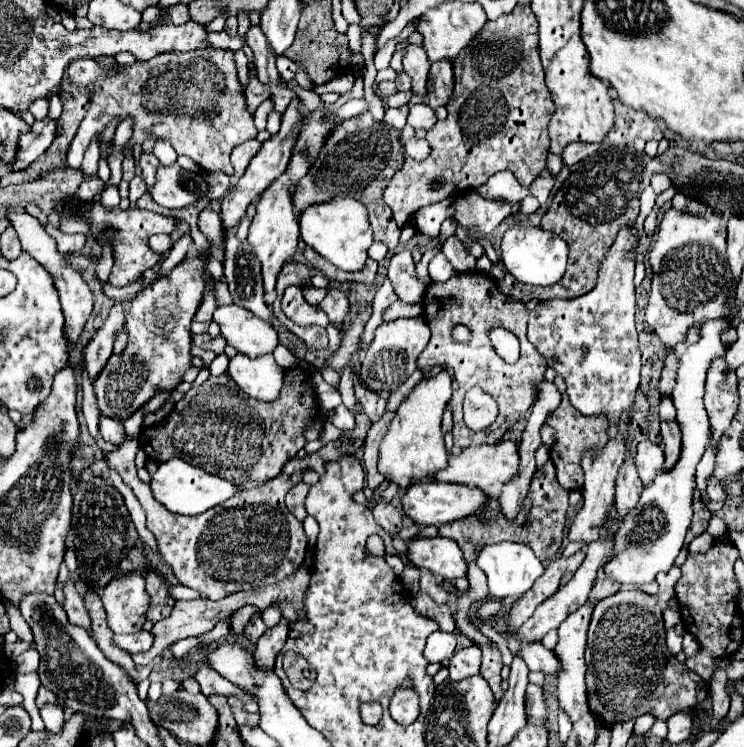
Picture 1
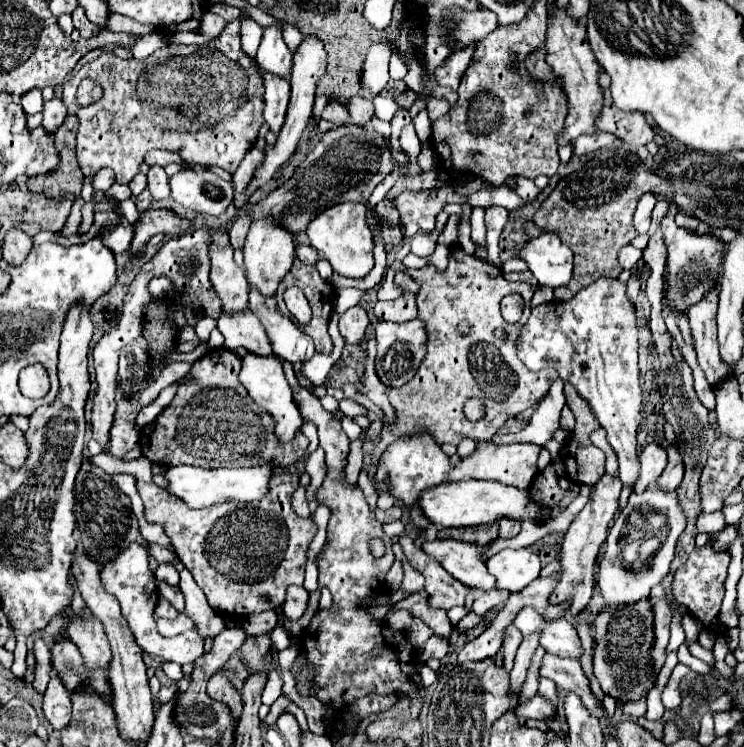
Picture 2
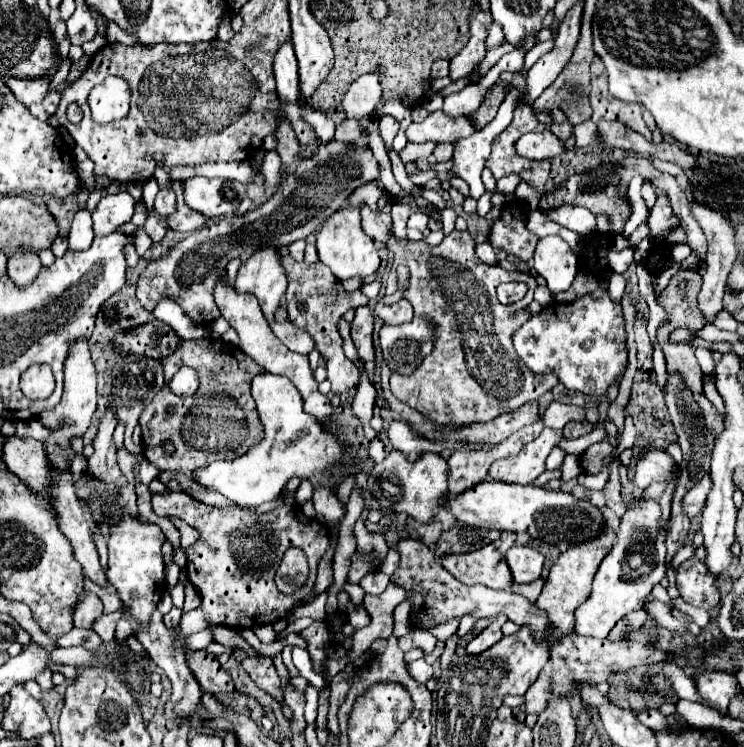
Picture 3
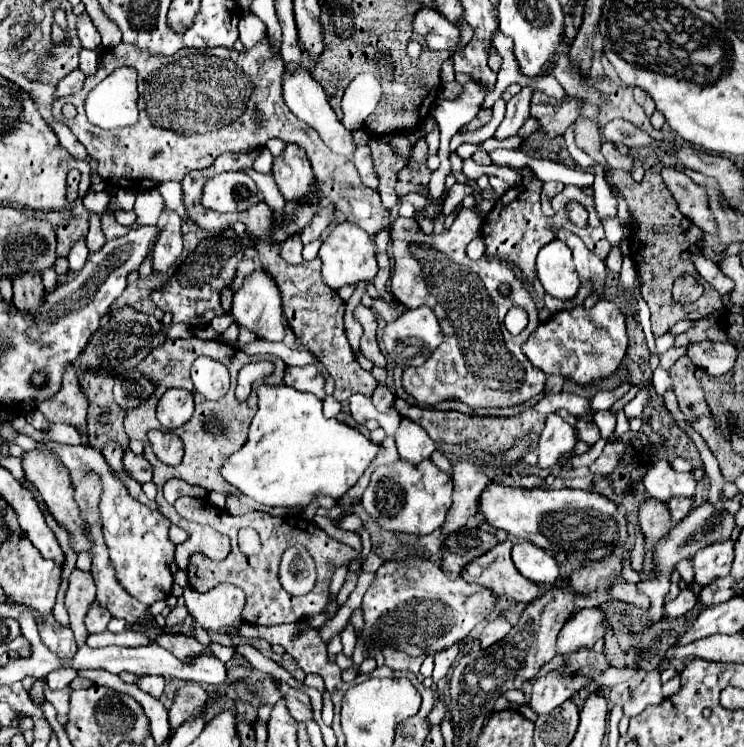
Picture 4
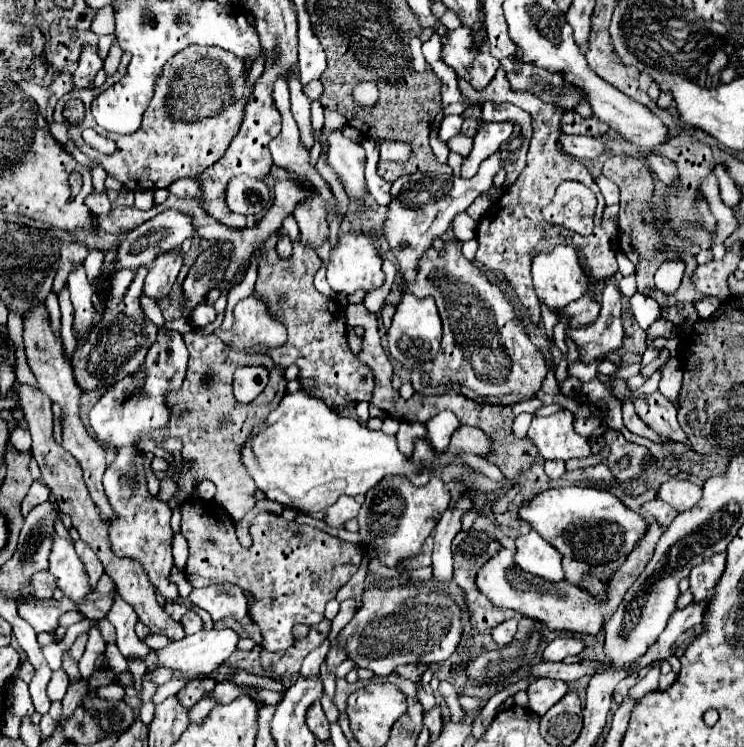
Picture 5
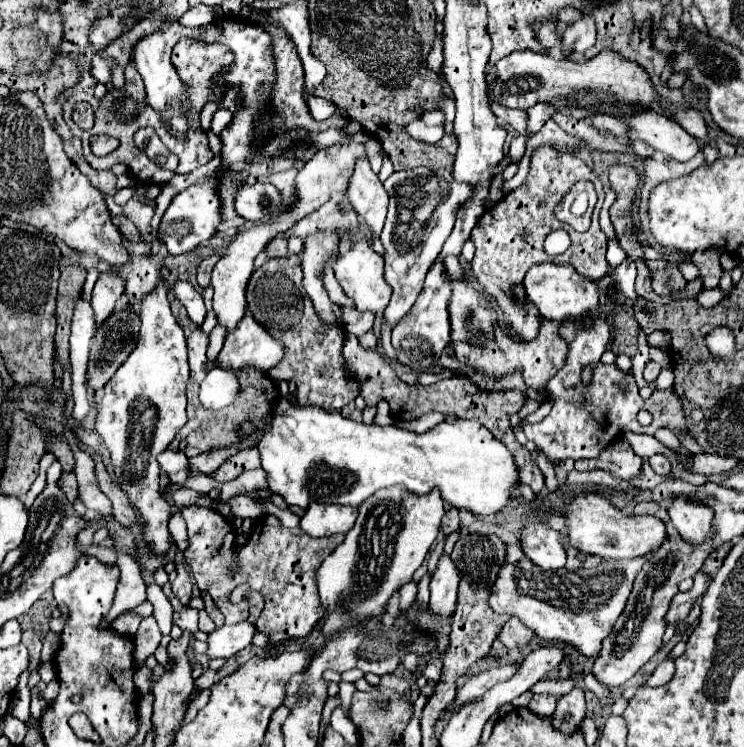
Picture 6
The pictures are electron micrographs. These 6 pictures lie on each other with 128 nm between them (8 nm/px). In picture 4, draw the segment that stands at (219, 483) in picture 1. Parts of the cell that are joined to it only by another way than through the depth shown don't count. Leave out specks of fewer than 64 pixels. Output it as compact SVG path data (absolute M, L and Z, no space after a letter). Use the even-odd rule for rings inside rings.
M260 386L258 398L258 412L252 420L248 440L226 460L222 472L224 480L264 506L308 508L320 494L340 500L360 480L360 476L382 450L382 444L372 442L360 430L340 422L338 418L324 418L320 398L310 392L300 392L290 386Z

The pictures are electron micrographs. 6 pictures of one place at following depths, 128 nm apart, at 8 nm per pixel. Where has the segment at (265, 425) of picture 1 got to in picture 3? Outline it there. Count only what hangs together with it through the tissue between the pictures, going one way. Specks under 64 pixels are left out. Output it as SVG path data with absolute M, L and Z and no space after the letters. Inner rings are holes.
M210 338L184 340L180 342L176 352L172 352L166 358L160 358L160 364L164 368L166 384L182 366L194 368L200 380L200 388L192 396L178 396L168 386L164 386L156 394L154 402L140 416L138 424L144 440L144 456L148 458L150 464L158 468L160 474L168 470L174 474L182 472L188 478L192 478L194 470L204 468L214 460L242 456L248 446L260 440L262 428L256 414L256 404L250 396L250 382L260 372L260 366L248 354L240 352L238 346L230 346ZM210 372L214 372L212 378L210 378ZM170 404L174 404L176 410L170 418L166 418L164 406L170 406ZM188 416L192 418L190 430L188 430ZM164 440L174 442L176 446L174 456L164 456L164 450L162 450Z

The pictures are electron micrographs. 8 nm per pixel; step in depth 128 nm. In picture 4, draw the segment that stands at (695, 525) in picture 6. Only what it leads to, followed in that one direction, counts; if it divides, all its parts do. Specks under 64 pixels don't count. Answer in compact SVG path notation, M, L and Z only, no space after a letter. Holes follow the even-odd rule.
M666 460L656 462L642 478L642 484L656 500L670 500L674 496L696 496L696 482L690 472L674 472Z

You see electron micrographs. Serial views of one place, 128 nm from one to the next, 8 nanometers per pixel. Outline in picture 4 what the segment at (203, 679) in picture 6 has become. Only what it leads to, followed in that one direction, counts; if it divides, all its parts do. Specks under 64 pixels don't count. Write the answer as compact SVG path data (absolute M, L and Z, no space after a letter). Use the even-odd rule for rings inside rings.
M188 684L184 688L180 688L174 696L174 702L168 710L170 714L170 726L176 730L184 720L192 718L198 714L198 708L202 708L204 700L208 696L200 696L200 686L198 684Z

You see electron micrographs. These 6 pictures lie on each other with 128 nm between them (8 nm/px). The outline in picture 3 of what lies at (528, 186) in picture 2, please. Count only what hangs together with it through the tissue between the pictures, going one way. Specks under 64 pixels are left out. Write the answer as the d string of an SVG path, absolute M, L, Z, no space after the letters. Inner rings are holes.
M506 176L506 178L500 178L498 182L496 182L496 190L500 192L500 194L504 194L504 196L508 196L508 194L514 194L514 190L516 190L516 186L520 184L520 176Z

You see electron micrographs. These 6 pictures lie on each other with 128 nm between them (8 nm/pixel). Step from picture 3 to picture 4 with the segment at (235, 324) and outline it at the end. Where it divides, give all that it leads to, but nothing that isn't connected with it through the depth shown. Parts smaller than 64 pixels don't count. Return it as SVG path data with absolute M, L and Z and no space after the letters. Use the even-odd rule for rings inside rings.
M290 366L284 376L286 386L292 386L302 392L314 392L320 400L324 400L324 376L316 370L316 366Z

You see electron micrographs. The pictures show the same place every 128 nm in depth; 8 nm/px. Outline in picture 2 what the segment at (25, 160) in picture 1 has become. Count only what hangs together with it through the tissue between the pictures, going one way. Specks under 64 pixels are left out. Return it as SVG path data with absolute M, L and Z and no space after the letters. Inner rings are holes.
M52 98L52 100L44 102L42 114L44 114L42 126L44 126L48 132L56 132L56 128L58 128L58 126L64 122L64 118L66 118L66 108L64 108L62 100Z

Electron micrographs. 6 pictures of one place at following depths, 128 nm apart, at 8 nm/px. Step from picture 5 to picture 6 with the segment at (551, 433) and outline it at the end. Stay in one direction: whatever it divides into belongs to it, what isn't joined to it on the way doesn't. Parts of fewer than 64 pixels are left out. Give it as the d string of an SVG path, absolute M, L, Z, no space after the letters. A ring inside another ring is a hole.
M566 318L560 334L568 340L570 354L566 358L564 368L546 384L546 394L552 400L552 412L536 424L524 424L524 434L530 442L534 442L550 460L580 460L580 458L596 458L604 448L608 448L624 430L632 430L638 434L654 434L658 428L668 428L674 434L688 432L686 416L682 408L682 400L676 396L672 388L656 390L648 400L638 394L636 380L630 372L620 370L616 364L604 366L600 356L606 350L610 340L610 328L604 318L594 318L594 328L576 330L572 324L574 318ZM592 368L590 384L582 382L582 370ZM638 410L648 410L654 420L650 426L640 426L636 420Z

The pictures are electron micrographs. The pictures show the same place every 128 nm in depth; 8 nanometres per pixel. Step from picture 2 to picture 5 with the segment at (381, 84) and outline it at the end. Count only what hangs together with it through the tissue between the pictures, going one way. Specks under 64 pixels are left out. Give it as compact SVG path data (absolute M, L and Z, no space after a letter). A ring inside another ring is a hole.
M362 82L354 88L354 100L362 106L374 106L378 100L378 88L372 82Z

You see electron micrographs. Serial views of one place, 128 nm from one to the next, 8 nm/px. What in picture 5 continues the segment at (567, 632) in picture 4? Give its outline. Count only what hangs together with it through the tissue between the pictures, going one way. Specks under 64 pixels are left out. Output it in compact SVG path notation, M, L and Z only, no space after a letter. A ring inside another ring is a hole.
M554 638L544 652L540 654L542 660L546 662L562 662L566 656L576 656L584 650L584 642L580 638Z

